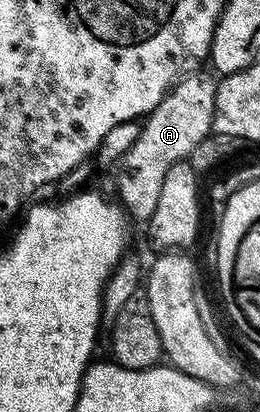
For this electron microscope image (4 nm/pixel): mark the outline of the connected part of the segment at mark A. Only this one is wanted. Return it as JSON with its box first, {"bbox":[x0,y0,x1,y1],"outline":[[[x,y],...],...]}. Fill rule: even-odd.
{"bbox":[118,74,216,221],"outline":[[[188,74],[178,84],[171,86],[171,91],[164,96],[162,102],[147,113],[137,140],[118,165],[118,199],[132,221],[150,221],[153,210],[157,210],[157,197],[161,194],[165,174],[169,174],[175,164],[184,163],[202,140],[212,135],[216,81],[199,75]]]}

